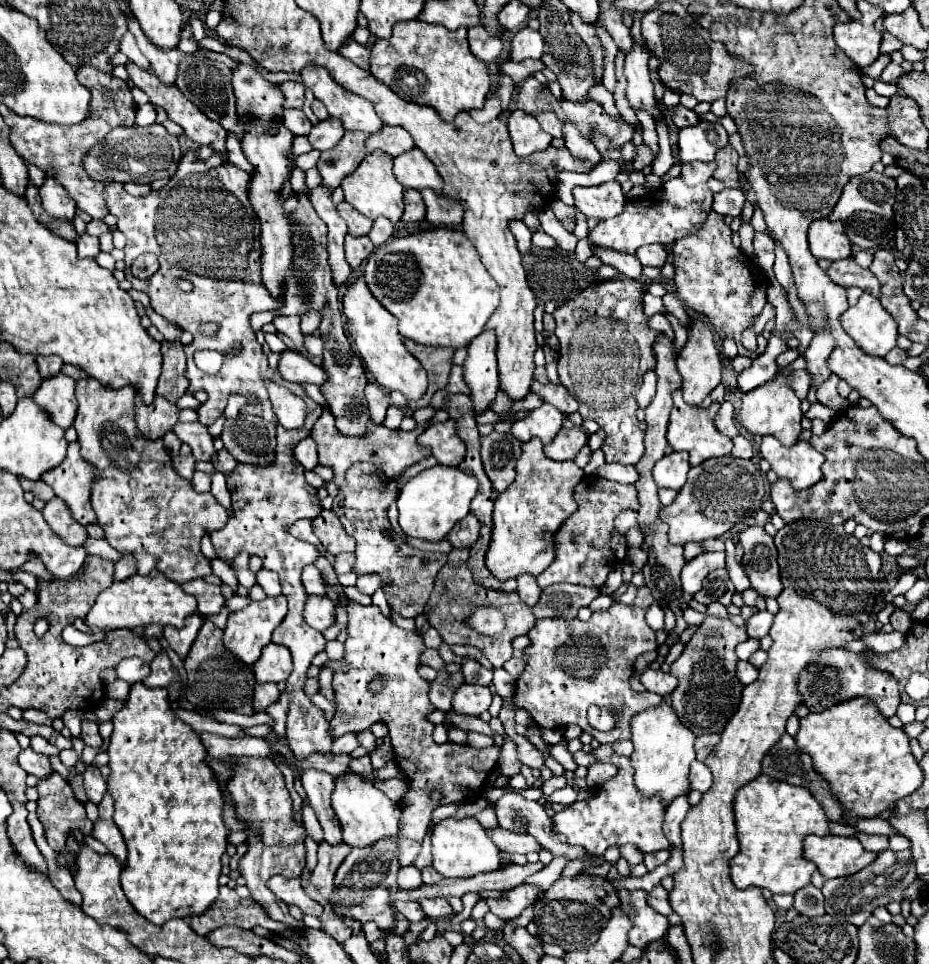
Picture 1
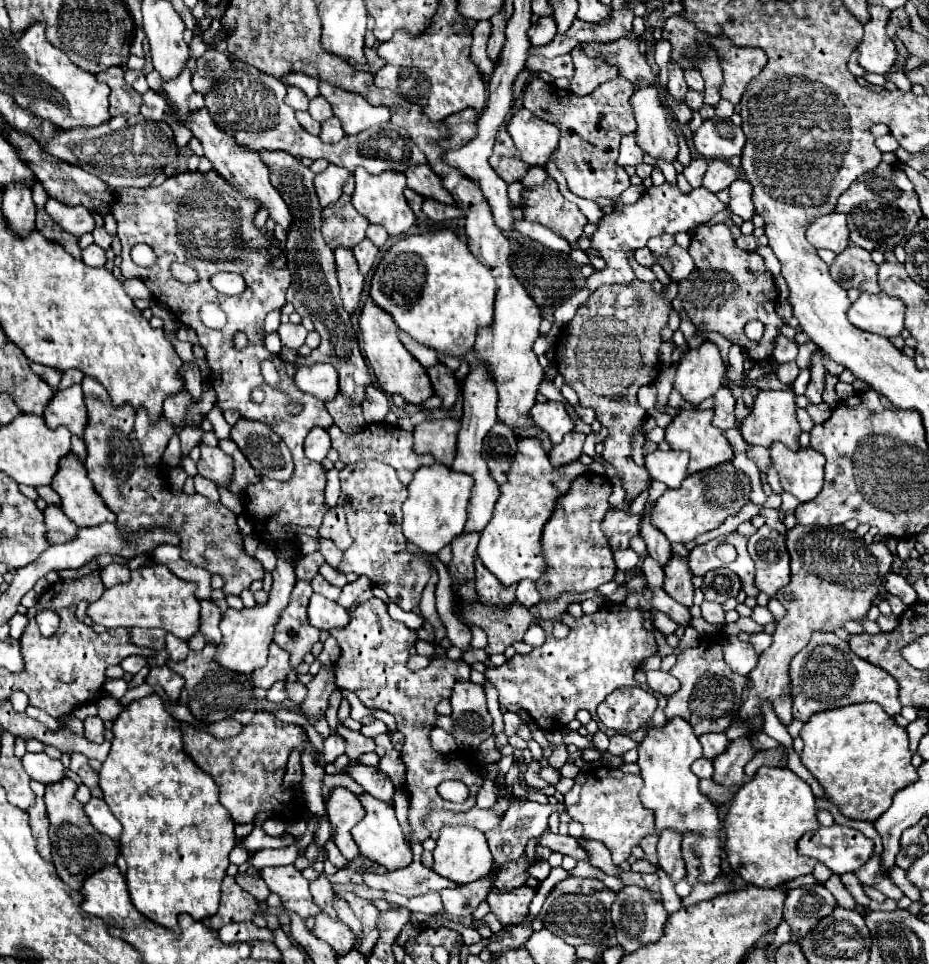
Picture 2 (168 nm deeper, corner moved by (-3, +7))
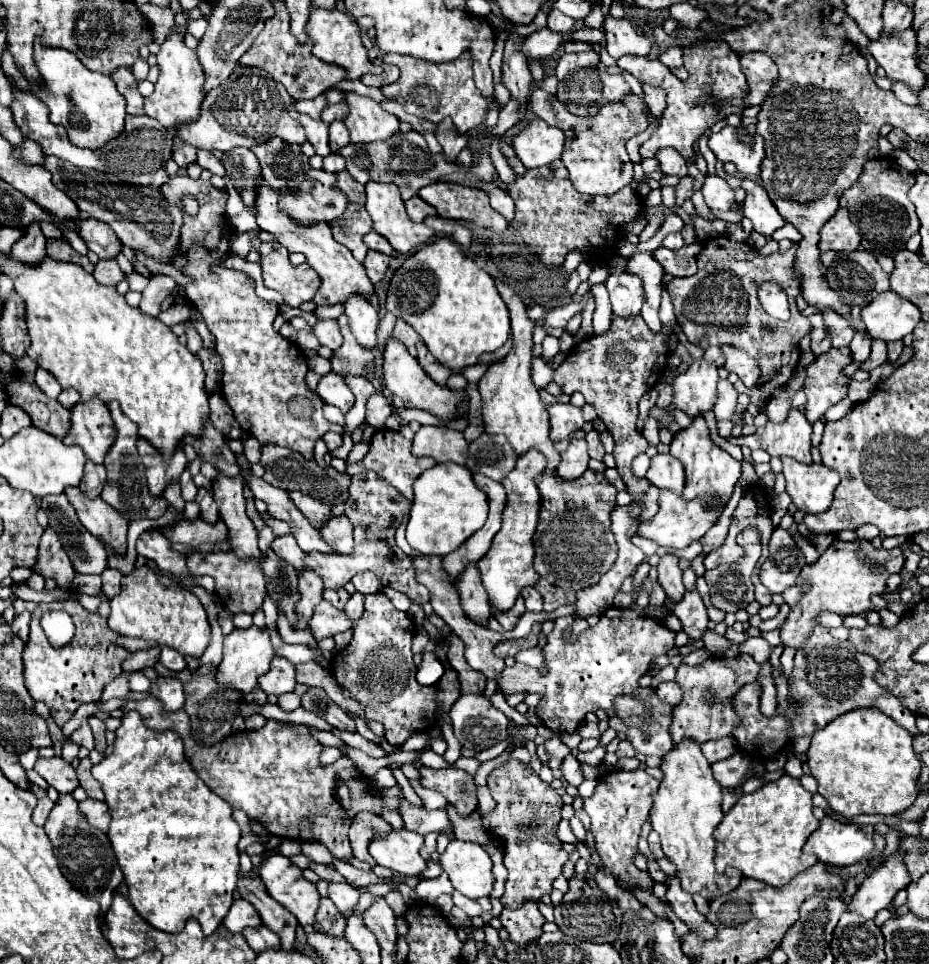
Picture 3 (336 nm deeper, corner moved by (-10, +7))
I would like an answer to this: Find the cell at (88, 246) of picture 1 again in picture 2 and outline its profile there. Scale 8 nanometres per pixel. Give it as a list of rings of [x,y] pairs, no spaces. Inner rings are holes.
[[[97,244],[87,246],[81,256],[83,256],[83,262],[85,262],[87,266],[95,266],[95,268],[103,266],[105,260],[107,260],[107,258],[105,258],[105,250],[103,250],[101,246],[97,246]]]

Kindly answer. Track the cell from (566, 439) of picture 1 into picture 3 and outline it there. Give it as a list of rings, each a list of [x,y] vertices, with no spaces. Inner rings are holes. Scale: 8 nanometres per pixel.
[[[570,440],[570,446],[566,452],[560,454],[562,460],[556,468],[556,474],[562,478],[562,480],[574,480],[574,478],[580,478],[586,468],[588,468],[588,444],[586,440]]]

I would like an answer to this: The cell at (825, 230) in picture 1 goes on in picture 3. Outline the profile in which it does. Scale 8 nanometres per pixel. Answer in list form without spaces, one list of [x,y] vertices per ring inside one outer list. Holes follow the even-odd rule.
[[[838,208],[836,214],[824,224],[820,230],[818,248],[820,252],[854,252],[860,248],[860,234],[848,216],[848,210]]]

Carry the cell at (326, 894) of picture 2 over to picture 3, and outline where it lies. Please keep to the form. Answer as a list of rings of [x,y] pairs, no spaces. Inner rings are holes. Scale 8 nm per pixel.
[[[322,898],[320,908],[316,912],[314,930],[340,938],[344,934],[344,926],[346,926],[346,918],[340,916],[338,908],[334,906],[334,902],[330,898]]]

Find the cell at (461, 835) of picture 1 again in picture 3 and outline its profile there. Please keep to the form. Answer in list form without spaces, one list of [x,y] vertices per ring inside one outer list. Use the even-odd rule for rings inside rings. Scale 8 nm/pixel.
[[[452,840],[448,854],[440,856],[440,864],[450,876],[452,886],[464,896],[472,900],[490,896],[494,886],[492,860],[480,844]]]

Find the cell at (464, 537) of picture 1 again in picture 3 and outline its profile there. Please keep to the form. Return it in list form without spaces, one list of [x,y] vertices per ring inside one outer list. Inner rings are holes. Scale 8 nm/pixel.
[[[468,566],[468,570],[464,570],[460,582],[456,582],[456,590],[460,594],[464,614],[476,624],[486,626],[492,612],[488,604],[488,594],[484,594],[484,586],[480,586],[480,572],[476,566]]]

